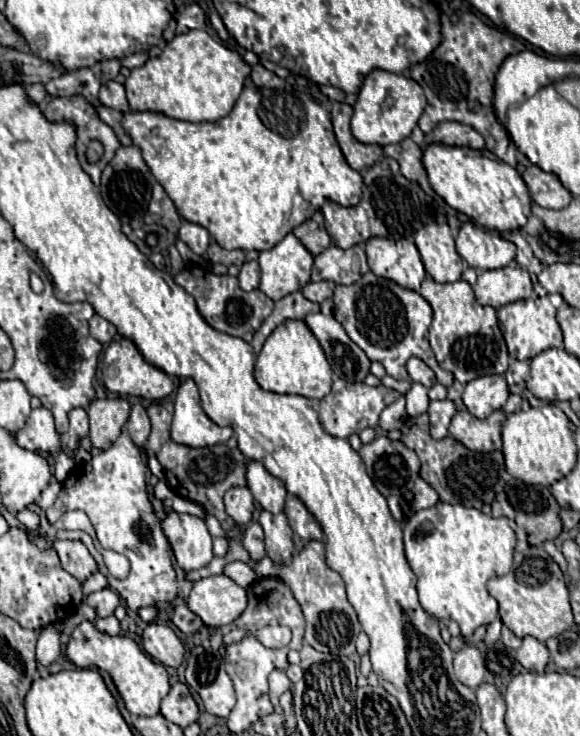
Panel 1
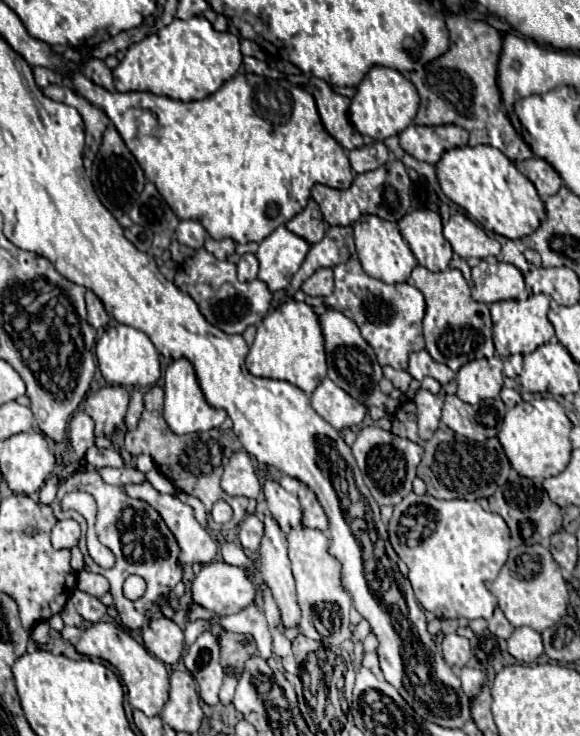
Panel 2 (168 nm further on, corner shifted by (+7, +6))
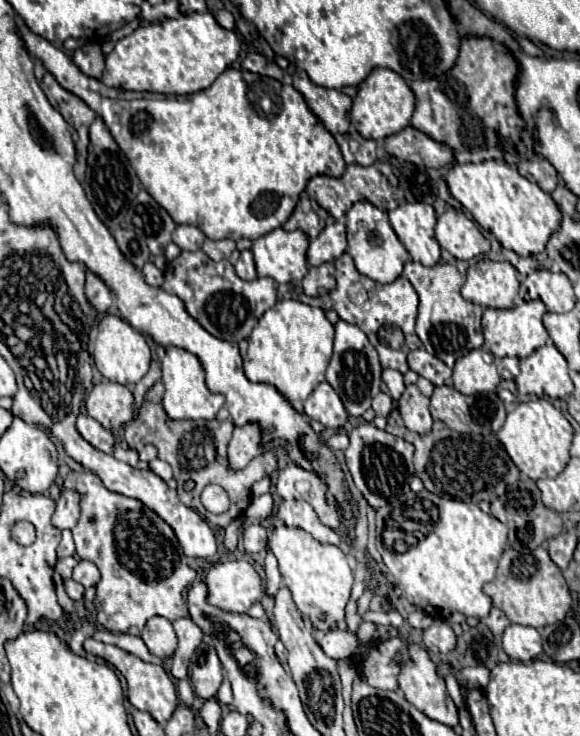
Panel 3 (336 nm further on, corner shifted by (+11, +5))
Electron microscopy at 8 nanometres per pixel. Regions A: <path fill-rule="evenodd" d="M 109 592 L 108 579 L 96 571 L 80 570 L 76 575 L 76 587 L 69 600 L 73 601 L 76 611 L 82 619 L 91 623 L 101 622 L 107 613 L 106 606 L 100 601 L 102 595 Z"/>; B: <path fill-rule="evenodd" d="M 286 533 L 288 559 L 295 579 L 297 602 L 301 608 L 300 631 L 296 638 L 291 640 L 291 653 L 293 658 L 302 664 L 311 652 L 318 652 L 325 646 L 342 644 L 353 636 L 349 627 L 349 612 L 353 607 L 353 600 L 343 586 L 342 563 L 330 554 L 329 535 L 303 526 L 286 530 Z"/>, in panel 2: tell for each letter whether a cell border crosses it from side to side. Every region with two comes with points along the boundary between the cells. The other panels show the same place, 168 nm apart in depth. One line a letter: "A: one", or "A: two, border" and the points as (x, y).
A: two, border (75, 588), (78, 587), (99, 599)
B: two, border (300, 631), (307, 637), (315, 639), (322, 647)

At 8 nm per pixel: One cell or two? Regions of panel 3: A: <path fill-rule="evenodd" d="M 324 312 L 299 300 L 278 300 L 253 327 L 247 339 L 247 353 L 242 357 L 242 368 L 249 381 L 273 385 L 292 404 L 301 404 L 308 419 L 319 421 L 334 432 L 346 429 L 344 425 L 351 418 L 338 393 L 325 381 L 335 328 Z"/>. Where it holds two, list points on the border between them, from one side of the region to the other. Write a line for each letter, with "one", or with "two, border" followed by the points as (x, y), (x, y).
A: two, border (324, 380), (312, 391), (302, 403)

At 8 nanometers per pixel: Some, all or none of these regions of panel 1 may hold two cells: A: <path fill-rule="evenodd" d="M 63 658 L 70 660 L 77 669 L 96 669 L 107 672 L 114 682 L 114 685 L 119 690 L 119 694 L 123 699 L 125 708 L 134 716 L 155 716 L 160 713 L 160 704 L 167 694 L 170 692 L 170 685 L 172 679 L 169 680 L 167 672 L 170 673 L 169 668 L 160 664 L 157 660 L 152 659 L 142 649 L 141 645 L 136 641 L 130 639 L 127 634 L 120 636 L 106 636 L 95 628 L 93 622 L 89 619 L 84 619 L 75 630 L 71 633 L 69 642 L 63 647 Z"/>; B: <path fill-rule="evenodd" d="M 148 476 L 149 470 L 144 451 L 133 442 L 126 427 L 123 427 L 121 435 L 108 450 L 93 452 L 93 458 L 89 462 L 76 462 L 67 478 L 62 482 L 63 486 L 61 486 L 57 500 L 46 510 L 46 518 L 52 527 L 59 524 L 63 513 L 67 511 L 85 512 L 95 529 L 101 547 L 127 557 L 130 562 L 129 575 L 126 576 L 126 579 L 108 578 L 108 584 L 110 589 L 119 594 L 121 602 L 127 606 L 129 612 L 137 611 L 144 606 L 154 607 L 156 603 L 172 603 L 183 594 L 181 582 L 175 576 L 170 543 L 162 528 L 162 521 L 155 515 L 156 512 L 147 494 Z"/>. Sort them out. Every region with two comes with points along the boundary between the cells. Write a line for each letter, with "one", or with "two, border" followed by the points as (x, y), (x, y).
A: one
B: one

